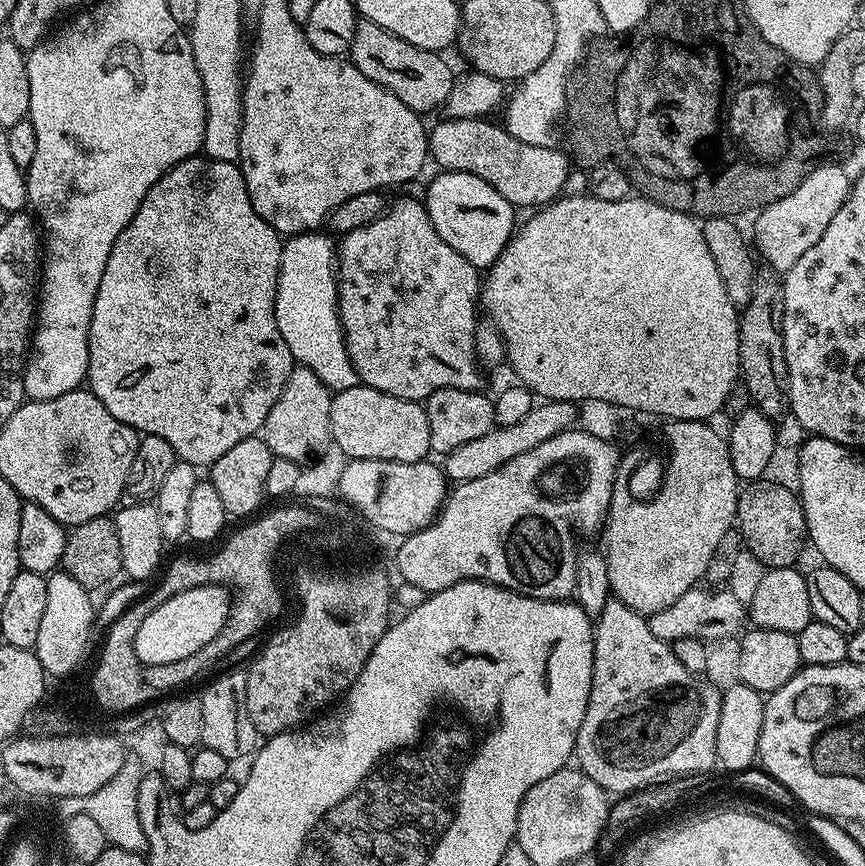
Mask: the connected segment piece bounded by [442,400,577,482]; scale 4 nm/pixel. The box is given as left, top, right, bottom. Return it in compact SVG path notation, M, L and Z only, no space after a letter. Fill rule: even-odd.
M544 400L533 403L530 414L514 426L494 426L482 438L474 438L474 442L466 442L466 446L458 446L458 450L447 453L443 457L442 467L449 481L459 482L482 478L482 474L490 474L490 470L498 470L510 458L518 458L518 454L526 454L526 450L534 450L546 438L554 438L554 434L562 434L567 428L573 427L576 421L577 405L571 400Z

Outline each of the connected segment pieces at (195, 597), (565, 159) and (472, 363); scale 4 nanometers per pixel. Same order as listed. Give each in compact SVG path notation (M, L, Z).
M218 584L187 588L174 594L174 598L166 598L158 610L153 610L142 621L138 638L134 638L134 650L141 665L165 664L190 658L194 650L202 650L202 646L206 646L206 642L211 642L218 630L222 630L231 608L229 589Z
M440 118L436 125L431 125L428 134L428 150L430 153L431 163L437 169L445 172L469 172L470 174L478 174L478 178L482 178L482 182L490 182L490 186L494 186L494 190L498 190L498 194L502 194L502 198L506 198L506 202L510 202L517 209L536 210L546 204L551 204L563 193L566 182L570 175L570 156L567 151L559 152L559 147L553 146L530 146L518 142L518 138L514 138L499 123L491 124L493 121L488 118L458 118L450 120Z
M419 199L400 200L396 205L385 207L384 213L370 226L358 226L358 230L350 230L343 233L338 240L338 255L336 257L336 305L340 311L340 325L344 331L346 350L350 354L350 362L356 371L359 383L370 386L374 390L382 390L382 394L390 394L394 398L414 400L417 402L427 401L430 394L438 390L453 388L454 390L466 390L475 392L481 387L482 373L480 364L476 361L474 350L474 330L478 323L478 301L480 298L481 273L458 254L442 238L438 238L438 230L434 230L434 222L430 222L430 214L424 208Z

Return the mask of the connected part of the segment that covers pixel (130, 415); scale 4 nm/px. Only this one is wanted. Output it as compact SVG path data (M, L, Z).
M197 154L191 156L188 160L184 160L181 164L174 165L161 180L154 182L154 186L148 191L146 198L138 206L138 210L134 214L132 221L126 226L126 230L122 230L122 234L118 234L118 238L110 250L110 258L106 258L106 270L102 270L102 282L98 282L98 294L94 298L92 317L90 318L88 375L86 377L87 387L96 395L98 402L102 402L102 406L106 406L106 410L110 410L110 414L114 414L114 418L118 418L118 422L136 429L137 433L166 438L166 442L170 442L170 446L174 446L179 459L197 466L203 466L203 464L204 466L211 466L218 458L222 458L222 454L226 454L226 450L230 450L230 446L242 442L242 438L257 435L261 426L266 422L266 414L270 414L270 406L274 406L274 402L278 402L278 398L282 394L282 390L286 386L286 382L290 378L294 367L294 361L290 354L290 346L286 346L282 334L278 334L278 322L276 321L276 287L278 286L278 274L280 273L281 247L282 237L280 233L273 230L265 220L258 218L258 214L250 202L250 194L244 181L244 175L240 173L239 167L236 164L212 160L209 156Z

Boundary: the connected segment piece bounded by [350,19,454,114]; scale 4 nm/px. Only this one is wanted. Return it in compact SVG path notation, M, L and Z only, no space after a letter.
M361 19L356 25L352 35L352 46L350 49L350 59L352 65L370 82L378 82L390 94L402 98L410 110L421 114L427 114L435 110L443 109L446 98L450 98L454 71L450 65L444 61L445 57L438 52L427 52L394 34L390 30L382 30L374 22Z

